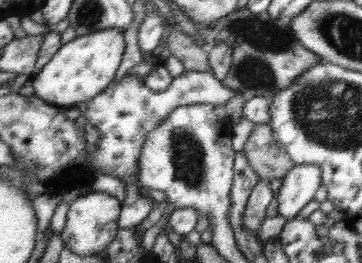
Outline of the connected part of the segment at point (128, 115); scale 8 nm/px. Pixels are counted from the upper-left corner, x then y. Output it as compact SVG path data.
M184 70L164 91L154 91L144 83L144 78L133 73L126 76L113 87L105 89L93 100L74 105L74 110L81 113L88 123L101 133L101 137L92 152L90 171L97 175L103 174L119 179L125 186L126 199L121 204L121 215L117 221L119 229L128 229L139 225L152 211L154 201L142 198L138 190L145 189L141 185L140 157L149 139L150 132L158 128L178 107L198 103L212 103L212 105L226 105L233 97L240 95L236 89L226 87L214 74L206 71Z

